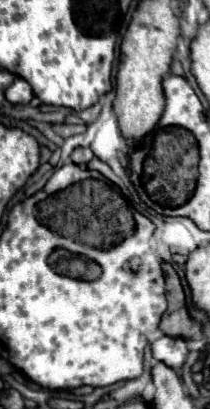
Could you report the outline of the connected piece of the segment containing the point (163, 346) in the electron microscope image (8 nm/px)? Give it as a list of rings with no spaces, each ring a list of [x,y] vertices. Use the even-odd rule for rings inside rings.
[[[160,337],[156,339],[152,345],[152,355],[156,361],[172,367],[172,369],[180,369],[186,361],[186,355],[188,355],[188,347],[186,347],[186,341],[184,339],[178,339],[178,337]]]

